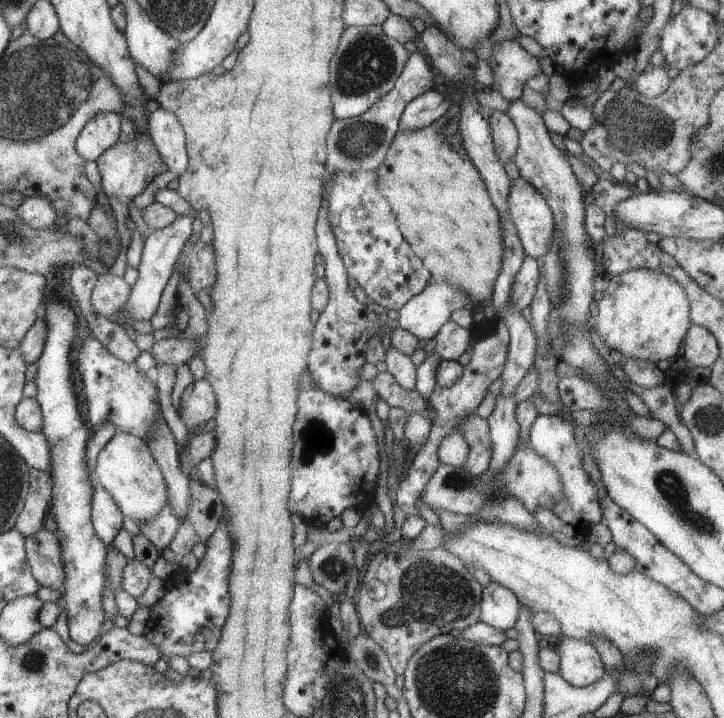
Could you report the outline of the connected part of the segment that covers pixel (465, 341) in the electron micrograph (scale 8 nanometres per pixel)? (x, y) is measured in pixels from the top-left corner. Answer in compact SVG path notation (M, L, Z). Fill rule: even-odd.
M452 319L442 326L434 339L436 339L434 350L444 361L458 361L458 357L469 350L473 340L470 330L461 327Z

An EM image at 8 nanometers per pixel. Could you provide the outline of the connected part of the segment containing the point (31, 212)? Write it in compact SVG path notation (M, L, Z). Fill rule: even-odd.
M47 196L24 197L17 213L20 219L35 229L46 228L60 222L56 209Z

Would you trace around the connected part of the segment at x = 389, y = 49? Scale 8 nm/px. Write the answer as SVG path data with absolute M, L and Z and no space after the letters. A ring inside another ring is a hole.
M381 25L346 26L329 64L333 113L336 119L360 117L395 87L411 54L390 38Z

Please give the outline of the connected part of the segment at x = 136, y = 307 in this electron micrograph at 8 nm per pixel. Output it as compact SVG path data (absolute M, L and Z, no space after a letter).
M186 215L179 216L169 227L153 230L144 241L144 249L141 256L141 263L138 267L139 277L135 284L131 286L131 293L128 302L121 308L123 318L126 321L150 321L158 310L160 296L166 288L166 283L170 280L179 256L183 251L183 246L187 244L192 236L192 221L194 217Z

